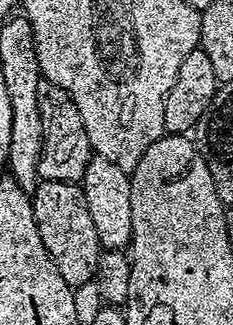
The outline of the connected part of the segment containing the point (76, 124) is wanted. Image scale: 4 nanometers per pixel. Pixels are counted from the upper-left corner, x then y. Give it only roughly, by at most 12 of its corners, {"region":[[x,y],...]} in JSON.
{"region":[[39,94],[38,177],[84,181],[95,153],[73,99]]}

